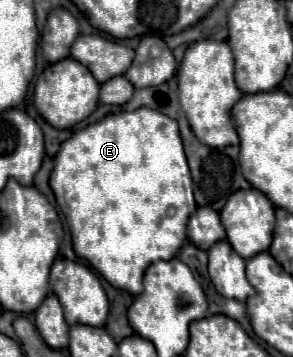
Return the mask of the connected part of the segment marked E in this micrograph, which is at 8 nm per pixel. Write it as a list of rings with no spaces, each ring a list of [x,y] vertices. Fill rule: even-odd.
[[[142,106],[142,108],[132,110],[132,112],[108,114],[106,118],[102,118],[102,120],[86,126],[84,130],[78,130],[76,134],[72,134],[60,146],[60,152],[54,158],[54,170],[50,174],[50,188],[52,188],[54,196],[56,196],[56,202],[58,202],[60,210],[66,216],[68,226],[70,226],[72,246],[74,246],[76,256],[84,258],[89,266],[92,266],[98,274],[104,276],[114,288],[120,288],[120,290],[126,290],[126,292],[132,292],[132,294],[140,294],[144,270],[152,262],[156,262],[156,260],[172,260],[178,254],[178,250],[186,242],[186,224],[188,224],[188,218],[196,212],[194,183],[190,170],[188,170],[188,162],[186,162],[186,154],[184,154],[184,148],[182,148],[182,140],[180,140],[180,134],[178,134],[178,122],[172,120],[172,118],[168,118],[168,116],[164,116],[158,110],[148,108],[148,106]]]

